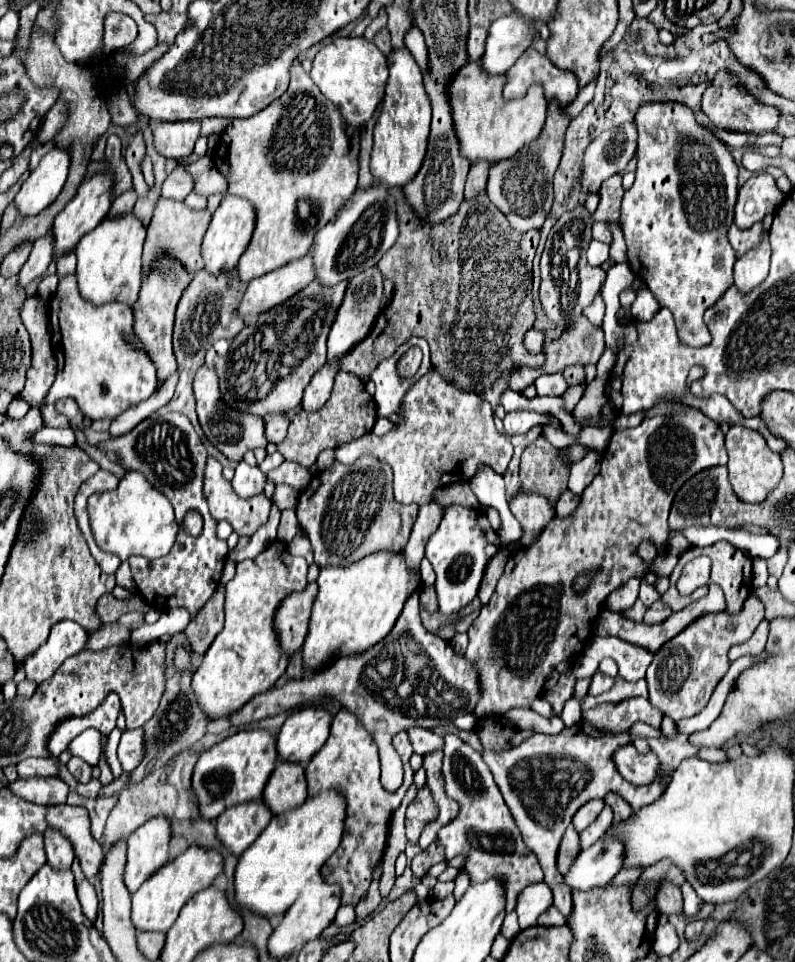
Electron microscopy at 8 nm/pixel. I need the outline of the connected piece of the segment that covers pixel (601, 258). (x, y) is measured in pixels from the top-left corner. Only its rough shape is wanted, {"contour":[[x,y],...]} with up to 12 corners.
{"contour":[[592,240],[588,264],[602,266],[608,260],[608,246]]}

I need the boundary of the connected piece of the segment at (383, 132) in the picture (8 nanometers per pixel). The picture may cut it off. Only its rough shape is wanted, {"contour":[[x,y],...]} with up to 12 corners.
{"contour":[[406,48],[374,126],[370,170],[404,186],[424,160],[430,100]]}

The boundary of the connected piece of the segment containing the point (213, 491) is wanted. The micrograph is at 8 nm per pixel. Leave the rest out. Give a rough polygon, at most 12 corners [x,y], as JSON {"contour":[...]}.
{"contour":[[208,458],[204,496],[210,516],[238,536],[252,536],[272,502],[262,494],[234,494],[222,464]]}

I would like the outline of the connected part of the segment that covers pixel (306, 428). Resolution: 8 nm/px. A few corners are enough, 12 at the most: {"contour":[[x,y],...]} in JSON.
{"contour":[[336,376],[318,412],[292,418],[278,452],[308,468],[362,438],[376,406],[362,380]]}

